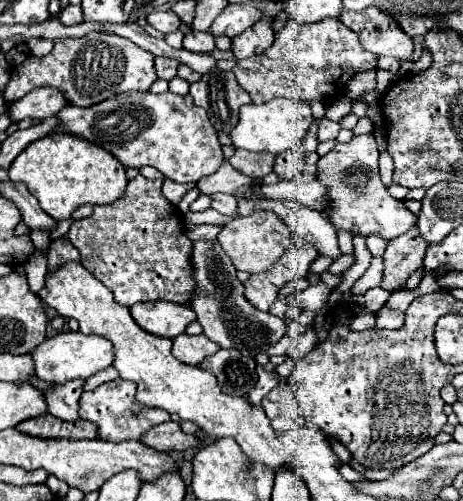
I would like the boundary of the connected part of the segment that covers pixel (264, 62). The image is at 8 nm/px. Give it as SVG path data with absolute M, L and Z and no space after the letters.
M287 20L285 26L275 32L273 46L259 56L239 60L233 74L255 104L269 102L277 96L323 102L333 96L333 92L342 92L337 86L346 86L355 74L373 68L377 68L377 56L367 52L355 32L341 24L341 20L321 20L315 24L295 24L295 20Z

